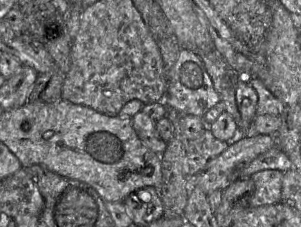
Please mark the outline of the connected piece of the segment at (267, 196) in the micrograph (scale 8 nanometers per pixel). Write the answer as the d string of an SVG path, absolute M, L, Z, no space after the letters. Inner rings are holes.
M267 169L251 176L255 190L250 201L250 207L281 202L283 173L280 170Z

